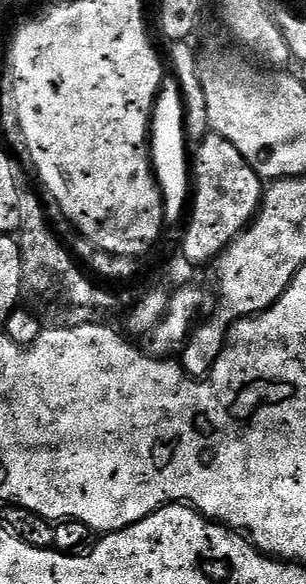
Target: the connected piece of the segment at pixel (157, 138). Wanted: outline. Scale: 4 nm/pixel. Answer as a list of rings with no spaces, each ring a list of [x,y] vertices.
[[[168,77],[162,82],[162,88],[159,90],[158,99],[154,104],[154,111],[151,116],[151,164],[154,166],[155,177],[158,180],[158,187],[162,193],[163,216],[167,224],[176,222],[181,215],[183,218],[190,197],[190,167],[188,164],[188,153],[186,157],[186,145],[188,146],[188,143],[184,130],[185,105],[182,103],[181,90],[178,88],[177,80]]]

